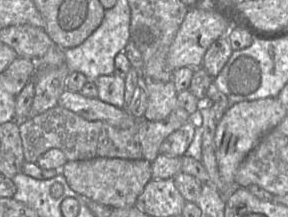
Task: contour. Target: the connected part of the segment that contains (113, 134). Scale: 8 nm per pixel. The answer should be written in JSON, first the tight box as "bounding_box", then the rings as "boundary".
{"bounding_box":[19,105,192,163],"boundary":[[[56,105],[41,114],[19,121],[19,132],[25,161],[30,163],[36,163],[38,158],[51,148],[60,149],[68,161],[102,157],[153,162],[164,139],[191,118],[192,115],[184,108],[176,107],[163,120],[137,118],[133,127],[121,129],[104,121],[86,120],[77,113]]]}

